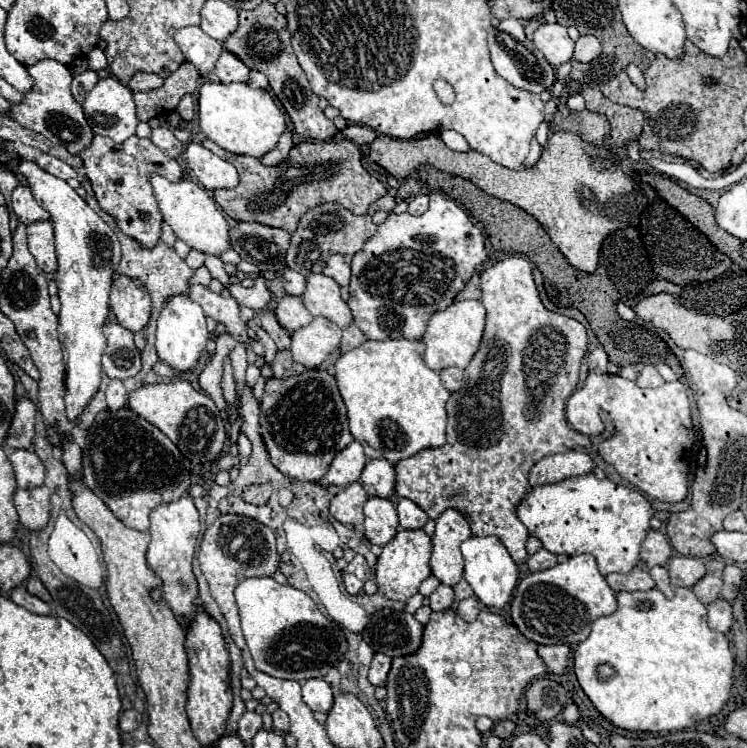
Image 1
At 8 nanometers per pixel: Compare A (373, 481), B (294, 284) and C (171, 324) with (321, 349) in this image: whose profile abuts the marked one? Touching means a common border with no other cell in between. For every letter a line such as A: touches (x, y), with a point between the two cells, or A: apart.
A: apart
B: apart
C: apart

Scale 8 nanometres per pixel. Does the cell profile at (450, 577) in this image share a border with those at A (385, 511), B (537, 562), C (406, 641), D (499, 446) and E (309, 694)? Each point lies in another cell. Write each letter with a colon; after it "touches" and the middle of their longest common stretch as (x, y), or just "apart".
A: apart
B: apart
C: apart
D: touches (460, 513)
E: apart

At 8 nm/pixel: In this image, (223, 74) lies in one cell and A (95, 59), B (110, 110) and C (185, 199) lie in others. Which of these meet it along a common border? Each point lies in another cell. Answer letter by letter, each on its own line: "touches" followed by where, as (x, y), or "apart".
A: apart
B: apart
C: apart

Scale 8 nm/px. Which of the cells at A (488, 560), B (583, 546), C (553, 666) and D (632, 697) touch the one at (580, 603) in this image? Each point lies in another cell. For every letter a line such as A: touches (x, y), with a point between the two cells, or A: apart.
A: touches (513, 590)
B: touches (594, 559)
C: touches (556, 644)
D: touches (599, 617)

